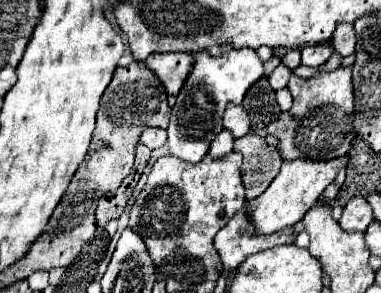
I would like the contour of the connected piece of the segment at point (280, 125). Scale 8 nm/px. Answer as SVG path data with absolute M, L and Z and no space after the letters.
M340 66L332 72L318 72L310 80L292 76L288 88L294 96L292 108L268 126L268 134L280 140L278 152L282 160L296 160L296 158L328 160L344 156L350 150L352 140L356 138L352 66Z

